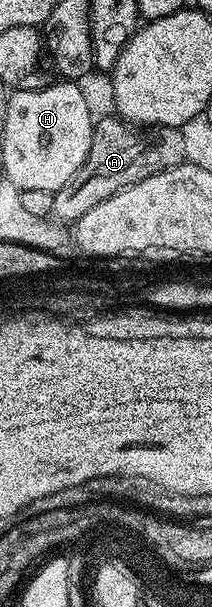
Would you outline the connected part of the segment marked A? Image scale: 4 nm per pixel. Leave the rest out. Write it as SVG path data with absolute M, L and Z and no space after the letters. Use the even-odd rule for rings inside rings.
M119 116L111 117L95 119L90 152L82 168L78 168L78 172L74 172L74 176L53 193L51 217L57 223L74 224L86 216L94 204L110 200L110 196L146 180L146 176L181 166L189 157L183 129L174 126L146 126L140 129Z

